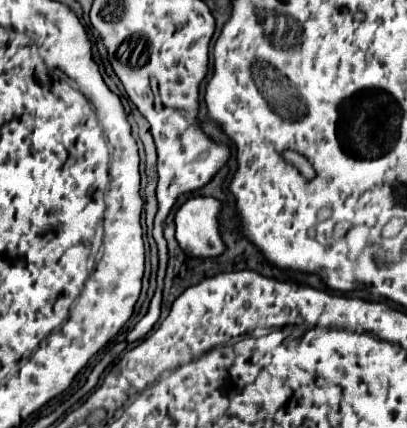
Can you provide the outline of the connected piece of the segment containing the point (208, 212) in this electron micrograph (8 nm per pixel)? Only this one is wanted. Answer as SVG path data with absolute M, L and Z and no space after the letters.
M193 197L185 201L177 215L177 243L191 257L219 257L225 251L225 243L219 233L221 201L213 197Z

